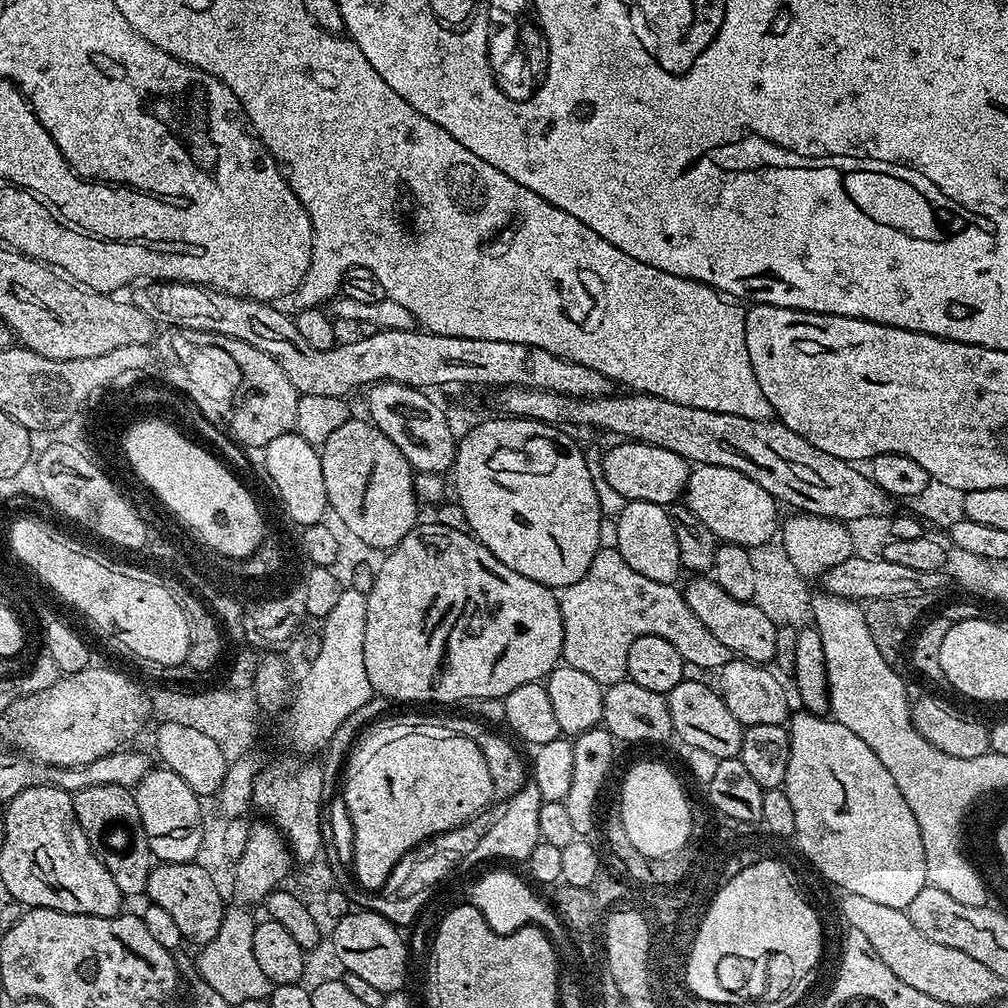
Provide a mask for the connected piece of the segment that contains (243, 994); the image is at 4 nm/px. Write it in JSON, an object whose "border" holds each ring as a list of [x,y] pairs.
{"border":[[[236,904],[231,905],[224,914],[222,926],[210,943],[201,947],[196,960],[199,979],[208,983],[226,1002],[239,1006],[242,1002],[269,998],[273,984],[266,977],[254,955],[254,930],[256,920],[248,912],[240,912]]]}

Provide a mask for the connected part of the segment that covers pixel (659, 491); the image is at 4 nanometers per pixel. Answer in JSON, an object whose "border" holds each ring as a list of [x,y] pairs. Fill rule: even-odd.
{"border":[[[616,442],[604,456],[603,483],[619,494],[621,501],[637,500],[670,505],[685,495],[690,473],[689,461],[670,450],[635,442]]]}

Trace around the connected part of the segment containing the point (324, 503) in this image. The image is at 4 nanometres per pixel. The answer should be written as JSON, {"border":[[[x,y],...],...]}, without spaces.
{"border":[[[297,431],[274,438],[262,449],[264,468],[284,503],[284,512],[299,526],[319,524],[329,515],[326,481],[322,479],[322,462],[317,445],[302,438]]]}

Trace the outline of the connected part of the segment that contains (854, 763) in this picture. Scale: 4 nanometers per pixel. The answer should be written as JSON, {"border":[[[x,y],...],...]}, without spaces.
{"border":[[[797,711],[790,720],[790,766],[782,789],[794,810],[794,842],[800,852],[841,893],[870,898],[879,905],[907,910],[918,892],[929,883],[928,855],[918,822],[890,770],[882,766],[878,754],[835,718]]]}

